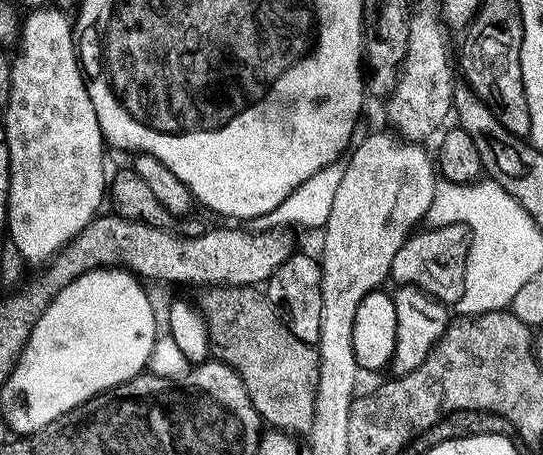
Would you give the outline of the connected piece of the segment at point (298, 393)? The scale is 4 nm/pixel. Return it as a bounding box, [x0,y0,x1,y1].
[199,285,321,435]

